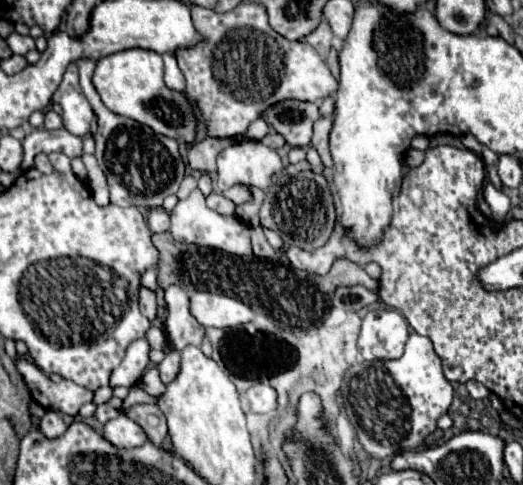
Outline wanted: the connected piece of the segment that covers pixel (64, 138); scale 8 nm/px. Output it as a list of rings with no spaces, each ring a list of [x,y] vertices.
[[[58,128],[58,130],[34,130],[30,132],[24,142],[24,164],[22,168],[28,170],[32,168],[34,156],[40,152],[64,152],[70,158],[82,156],[82,138],[70,134],[66,128]]]

